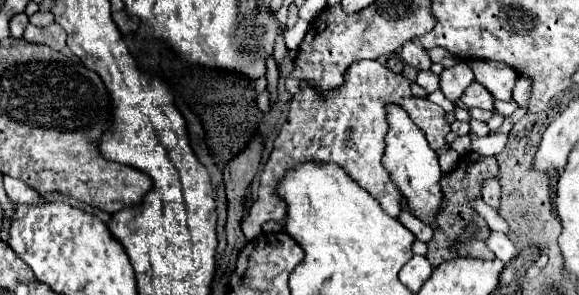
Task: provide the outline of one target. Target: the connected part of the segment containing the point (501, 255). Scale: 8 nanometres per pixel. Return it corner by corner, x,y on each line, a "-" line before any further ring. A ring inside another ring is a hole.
492,231
492,235
486,239
486,245
494,251
496,259
508,263
514,255
516,255
516,249
514,249
514,243
508,239
508,235
504,233
496,233

